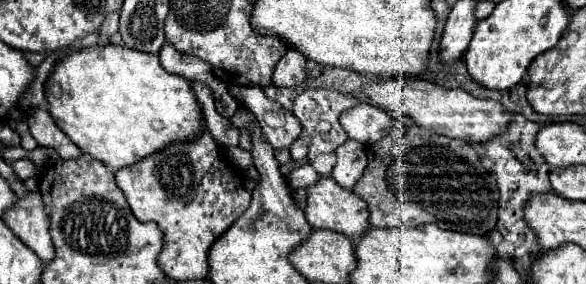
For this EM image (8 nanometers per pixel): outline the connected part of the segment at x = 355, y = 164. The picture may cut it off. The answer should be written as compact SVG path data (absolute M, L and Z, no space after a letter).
M346 140L336 150L338 162L332 168L332 178L346 190L352 190L354 184L360 180L364 168L366 168L366 148L364 144L356 140Z

